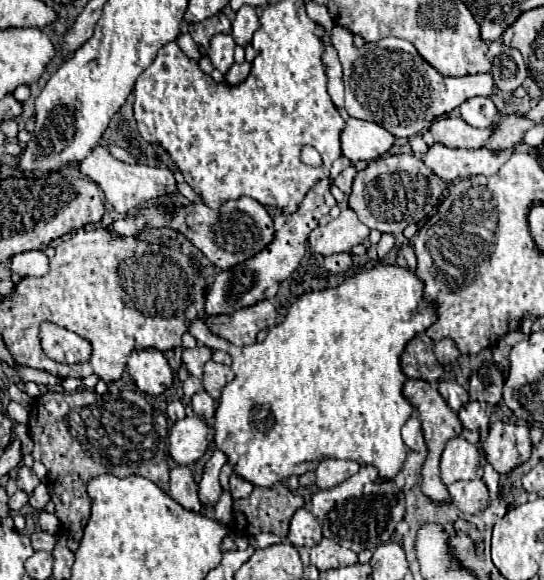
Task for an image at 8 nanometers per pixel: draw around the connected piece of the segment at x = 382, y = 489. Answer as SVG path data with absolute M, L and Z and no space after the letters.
M361 466L355 476L337 484L335 488L317 490L309 502L309 510L319 520L325 538L351 548L353 552L357 552L359 563L367 564L371 560L371 552L379 544L389 542L395 534L395 526L403 520L405 494L393 480L379 478L379 470L375 466Z

